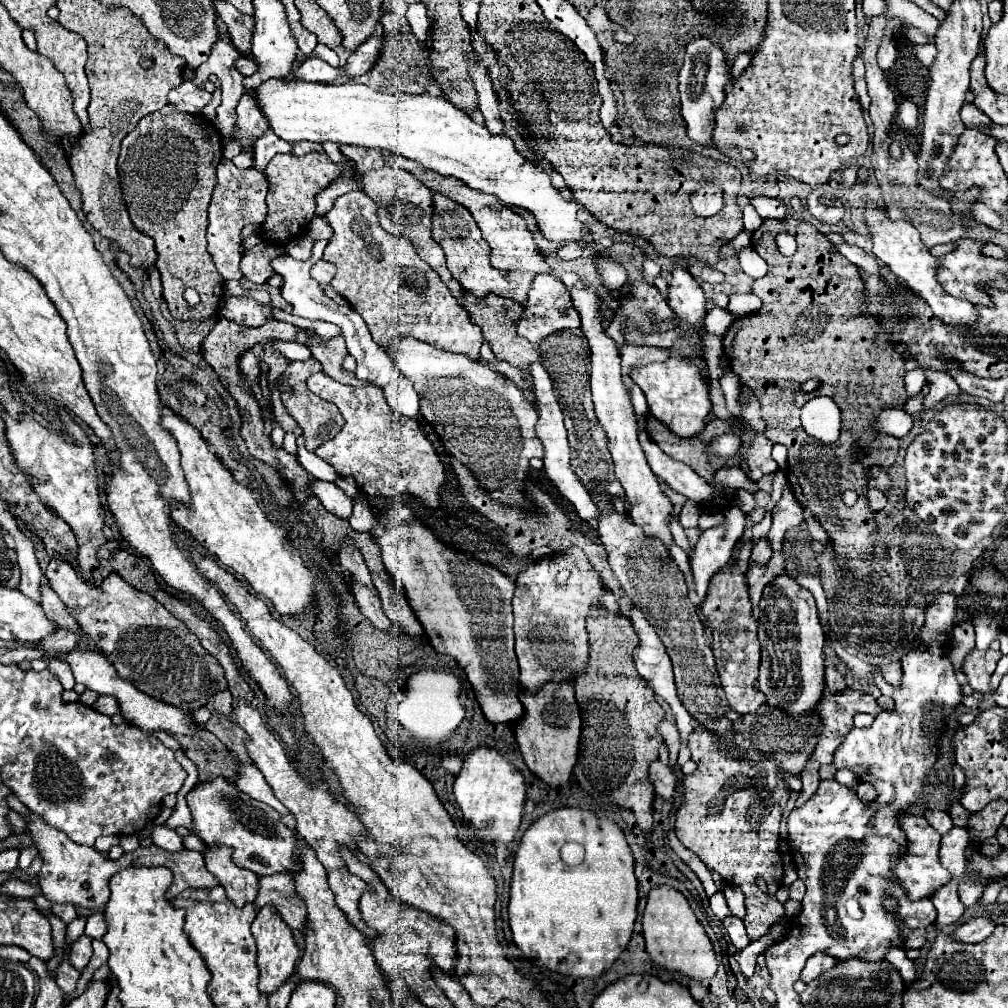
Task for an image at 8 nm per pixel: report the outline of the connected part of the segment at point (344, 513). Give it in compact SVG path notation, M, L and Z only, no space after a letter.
M314 480L310 484L310 490L332 514L346 518L346 520L352 516L352 500L334 482Z

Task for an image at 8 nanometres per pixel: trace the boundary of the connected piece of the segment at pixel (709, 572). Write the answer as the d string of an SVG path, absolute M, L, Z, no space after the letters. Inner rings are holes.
M704 530L694 544L690 554L690 564L696 582L696 594L706 596L708 582L718 572L720 564L728 564L736 542L740 542L744 530Z

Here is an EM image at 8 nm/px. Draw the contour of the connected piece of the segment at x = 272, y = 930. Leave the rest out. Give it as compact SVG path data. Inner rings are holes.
M266 904L264 908L258 910L258 916L252 924L252 934L254 934L254 940L258 944L258 970L260 970L260 992L264 994L270 994L272 990L276 990L280 984L284 984L290 974L294 972L294 966L298 962L298 956L300 956L300 950L294 942L294 934L290 930L290 926L278 916L278 912Z

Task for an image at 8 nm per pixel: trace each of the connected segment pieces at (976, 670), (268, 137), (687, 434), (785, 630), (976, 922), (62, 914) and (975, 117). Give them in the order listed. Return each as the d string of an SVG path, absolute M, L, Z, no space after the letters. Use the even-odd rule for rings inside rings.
M974 648L962 664L962 672L968 676L968 684L974 692L986 694L990 692L990 676L996 668L996 662L1000 660L1000 652L994 650L978 650Z
M266 130L260 138L256 138L254 142L254 158L256 158L256 170L264 172L264 166L272 160L272 156L276 156L278 152L286 152L292 150L290 142L284 142L282 138L274 136L272 130Z
M672 354L666 362L650 362L642 368L634 368L630 378L642 388L656 420L666 424L678 438L694 438L704 430L706 420L712 414L706 376L708 366L702 356L700 360L682 360L680 354Z
M782 574L764 588L760 600L758 640L762 644L762 662L758 684L760 690L766 694L766 700L772 706L782 708L784 712L790 712L790 716L800 716L806 710L814 710L824 690L822 650L826 640L810 640L808 636L826 636L818 620L814 596L796 580ZM760 636L766 638L760 640Z
M972 918L954 930L954 938L958 942L966 942L966 944L982 942L992 934L994 928L996 928L996 924L988 918Z
M52 904L52 912L58 914L58 918L66 924L70 924L76 918L76 908L72 904Z
M966 104L960 110L960 117L964 124L990 124L990 120L974 106L974 104Z

